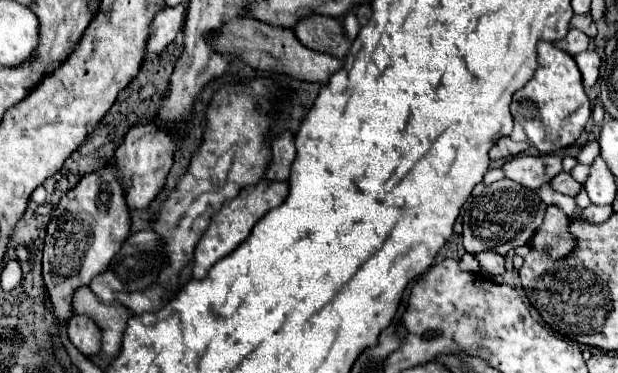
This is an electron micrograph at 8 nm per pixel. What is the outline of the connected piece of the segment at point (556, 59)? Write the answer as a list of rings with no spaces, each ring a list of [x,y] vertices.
[[[550,41],[538,43],[538,67],[522,89],[514,93],[512,117],[524,127],[524,133],[540,153],[552,153],[556,149],[572,145],[586,127],[590,119],[590,101],[582,87],[580,71],[572,59]]]

